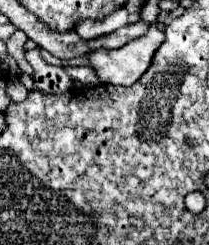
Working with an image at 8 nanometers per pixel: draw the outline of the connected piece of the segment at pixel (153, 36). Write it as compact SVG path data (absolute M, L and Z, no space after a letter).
M158 23L150 25L148 29L150 33L146 33L144 37L138 37L136 41L130 41L128 45L120 47L120 49L98 49L90 53L90 65L96 69L98 77L102 83L110 83L110 85L134 85L152 65L152 57L158 51L158 47L164 43L164 33L158 29Z

